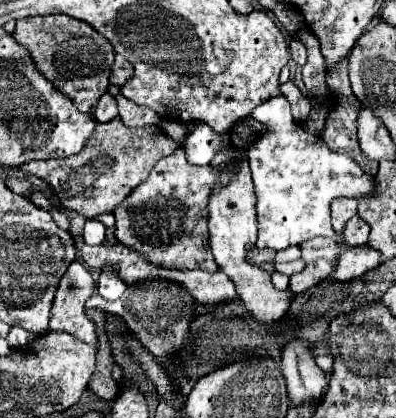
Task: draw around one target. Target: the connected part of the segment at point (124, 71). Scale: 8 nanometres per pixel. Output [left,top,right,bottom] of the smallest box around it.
[109,57,133,87]

